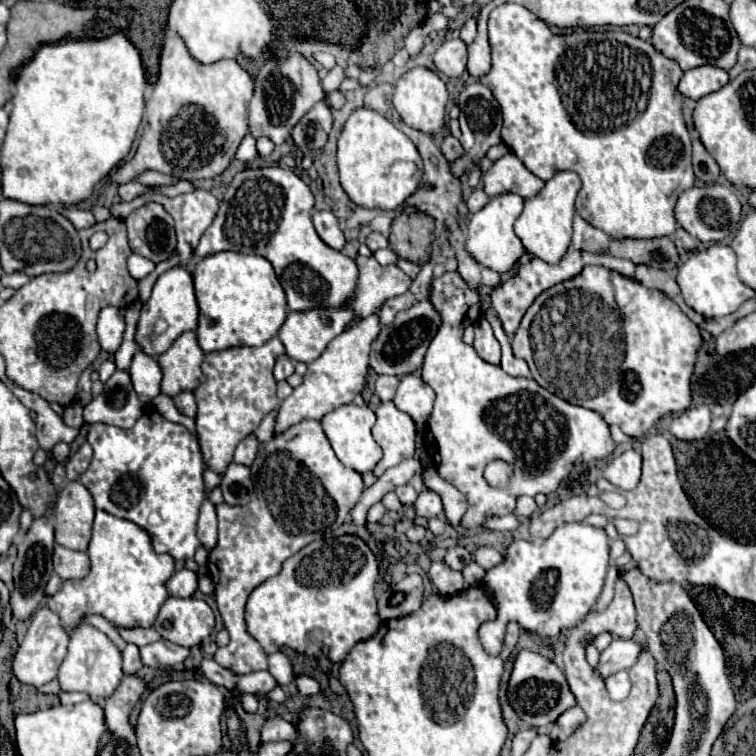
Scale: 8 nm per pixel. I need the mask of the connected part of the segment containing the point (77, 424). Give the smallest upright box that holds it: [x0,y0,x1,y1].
[63,402,85,428]

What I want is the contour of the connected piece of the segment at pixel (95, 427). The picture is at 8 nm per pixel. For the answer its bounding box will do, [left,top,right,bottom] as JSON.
[79,410,205,560]

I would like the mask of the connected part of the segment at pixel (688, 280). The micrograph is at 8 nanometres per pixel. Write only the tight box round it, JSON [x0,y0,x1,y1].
[677,244,755,318]

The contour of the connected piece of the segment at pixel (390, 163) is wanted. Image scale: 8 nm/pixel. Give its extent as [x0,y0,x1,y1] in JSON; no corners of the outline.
[337,108,423,210]

